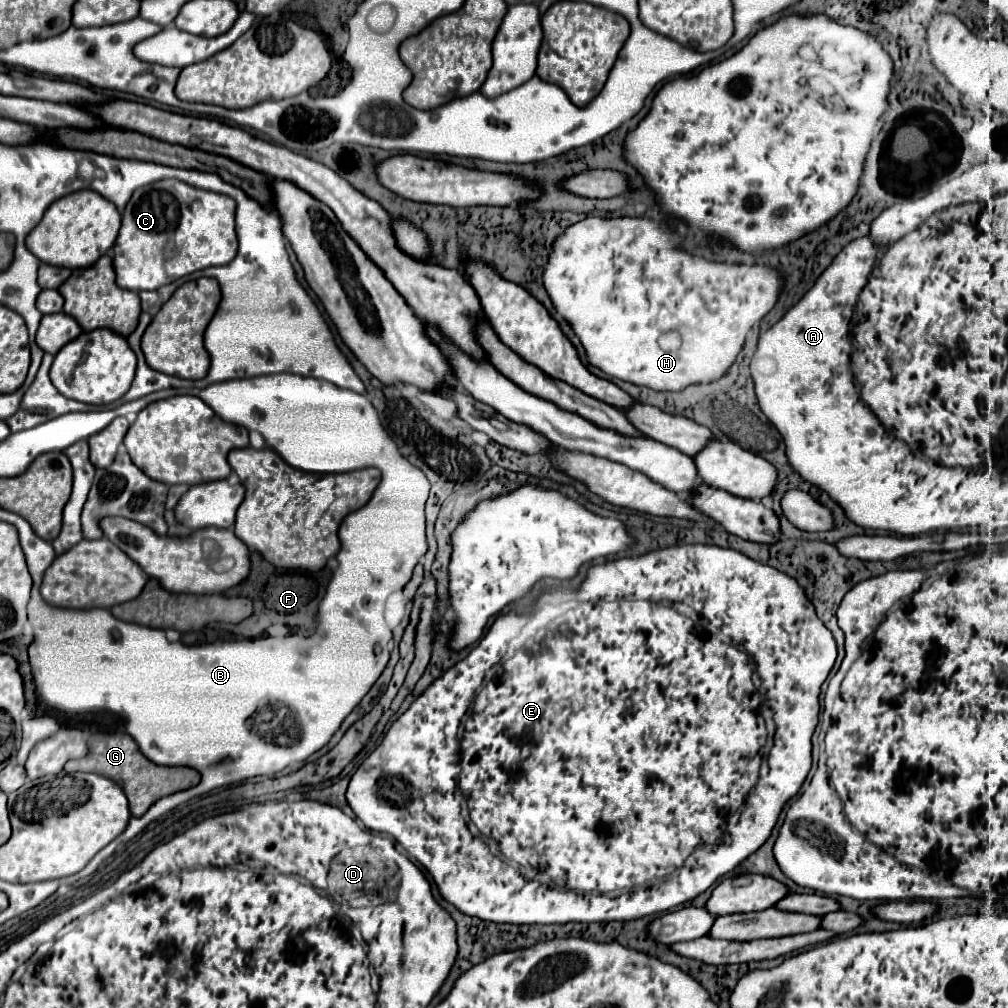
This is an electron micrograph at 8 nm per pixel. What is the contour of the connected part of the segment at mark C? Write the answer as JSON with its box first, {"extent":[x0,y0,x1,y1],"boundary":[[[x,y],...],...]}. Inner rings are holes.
{"extent":[113,178,237,290],"boundary":[[[167,178],[167,180],[159,180],[147,186],[141,186],[133,192],[131,200],[127,202],[125,210],[123,210],[123,222],[121,222],[121,230],[117,236],[117,242],[113,246],[113,266],[115,266],[115,274],[117,274],[117,284],[125,290],[157,290],[165,284],[171,284],[175,278],[179,278],[179,274],[187,272],[193,264],[191,270],[203,270],[209,266],[221,266],[221,264],[229,264],[235,254],[237,254],[237,236],[235,236],[235,200],[225,196],[225,194],[215,194],[209,190],[201,190],[201,188],[193,188],[181,180],[175,178]],[[183,218],[197,218],[197,250],[191,250],[191,256],[185,252],[177,252],[177,262],[169,262],[169,244],[171,248],[179,244],[179,236],[183,234],[181,226],[183,226]]]}

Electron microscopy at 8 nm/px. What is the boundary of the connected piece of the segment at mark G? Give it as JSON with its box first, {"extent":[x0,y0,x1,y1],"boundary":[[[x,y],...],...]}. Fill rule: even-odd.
{"extent":[65,734,199,816],"boundary":[[[93,734],[89,738],[89,752],[81,760],[71,760],[65,772],[95,772],[101,774],[125,790],[133,816],[143,816],[159,798],[187,790],[199,782],[195,768],[183,766],[157,766],[147,760],[129,734]]]}

